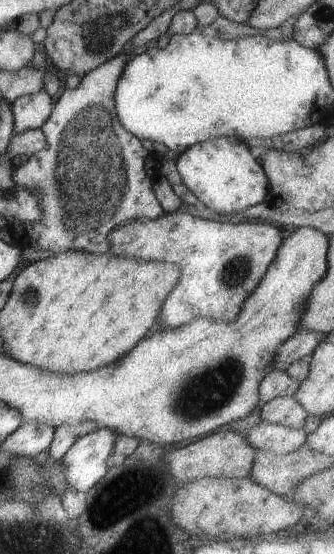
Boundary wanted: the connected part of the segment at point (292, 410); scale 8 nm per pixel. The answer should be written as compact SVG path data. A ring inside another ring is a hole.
M276 397L260 405L259 418L291 429L302 428L307 412L292 397Z

